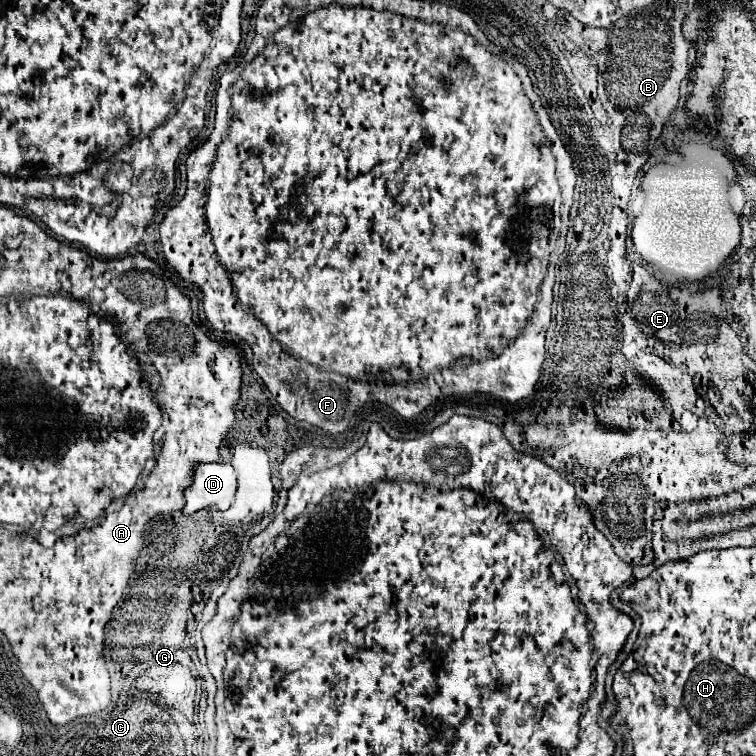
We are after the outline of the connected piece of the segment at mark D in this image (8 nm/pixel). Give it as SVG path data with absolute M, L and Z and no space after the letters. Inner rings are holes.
M203 463L195 467L193 483L187 487L185 495L191 495L183 507L185 515L217 505L227 509L233 503L237 491L237 475L229 463Z

